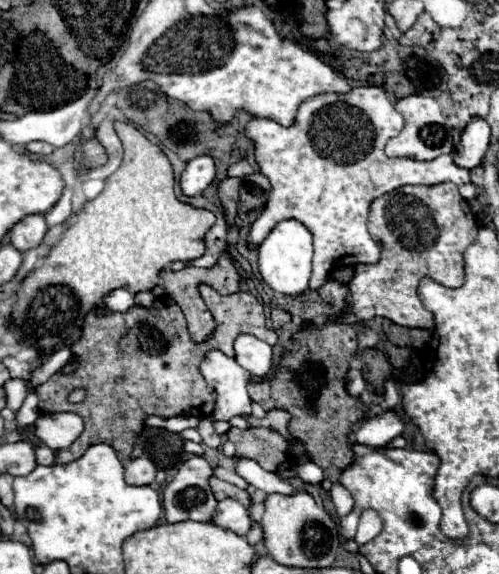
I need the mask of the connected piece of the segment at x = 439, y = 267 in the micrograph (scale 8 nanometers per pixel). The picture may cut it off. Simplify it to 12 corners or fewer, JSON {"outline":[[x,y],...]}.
{"outline":[[455,183],[371,203],[381,247],[351,311],[433,329],[419,281],[463,285],[477,223]]}

